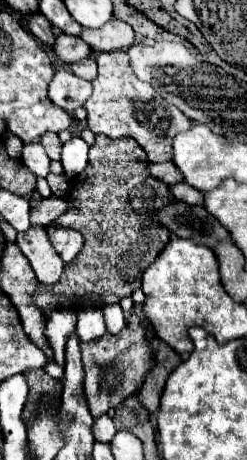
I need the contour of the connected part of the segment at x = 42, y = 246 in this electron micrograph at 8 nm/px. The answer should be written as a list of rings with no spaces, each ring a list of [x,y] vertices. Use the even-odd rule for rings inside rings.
[[[30,227],[26,233],[20,233],[16,237],[18,247],[32,263],[32,269],[36,271],[36,277],[42,285],[52,287],[58,283],[64,263],[60,255],[54,251],[54,247],[48,241],[44,227]]]

